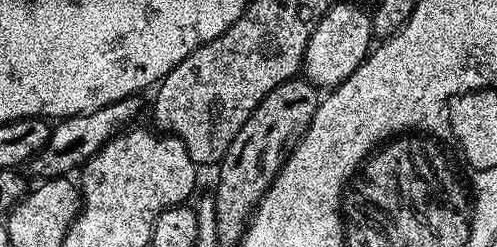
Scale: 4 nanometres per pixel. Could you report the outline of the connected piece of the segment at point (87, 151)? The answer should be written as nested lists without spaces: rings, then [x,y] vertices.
[[[136,96],[123,98],[89,114],[59,119],[52,126],[52,135],[48,137],[44,147],[32,157],[31,162],[27,163],[27,173],[29,175],[32,173],[36,180],[47,180],[71,175],[73,173],[71,170],[79,171],[111,138],[135,123],[132,121],[140,114],[140,100]]]

